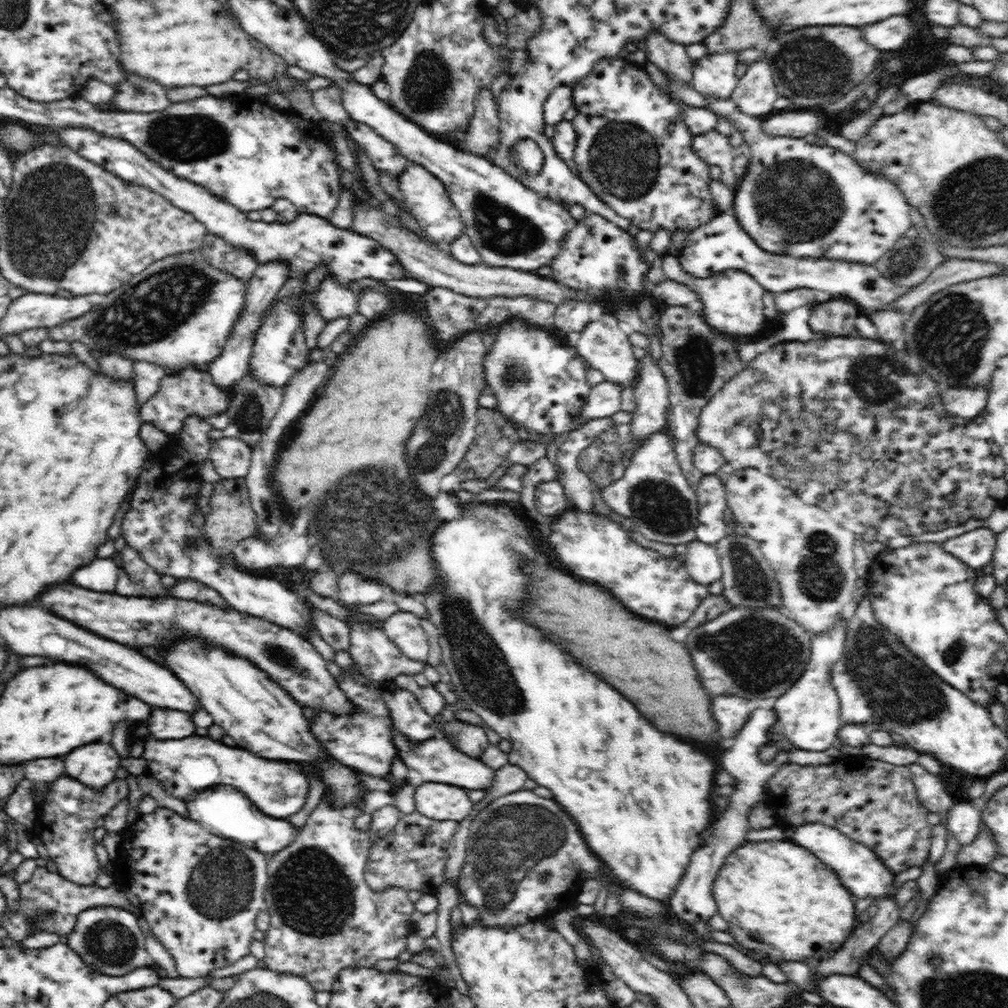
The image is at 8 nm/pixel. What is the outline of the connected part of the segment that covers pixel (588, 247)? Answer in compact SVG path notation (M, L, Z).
M589 213L582 220L577 220L574 231L571 231L562 240L560 248L560 253L550 264L552 271L554 271L551 278L574 291L591 293L614 291L616 289L635 295L642 292L642 290L647 290L643 287L643 277L651 266L646 264L644 259L641 260L634 237L630 236L627 230L618 227L614 222L608 221L602 216Z

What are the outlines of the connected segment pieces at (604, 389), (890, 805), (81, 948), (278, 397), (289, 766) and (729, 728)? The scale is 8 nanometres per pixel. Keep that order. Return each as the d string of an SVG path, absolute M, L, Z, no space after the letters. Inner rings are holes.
M603 381L591 387L590 396L586 398L582 412L576 414L574 429L579 429L584 423L595 418L611 417L620 411L620 394L623 388L612 381Z
M844 756L829 764L796 765L784 763L766 784L764 803L773 812L774 826L803 825L820 822L867 846L894 873L908 870L912 866L922 867L930 852L929 811L916 797L916 785L912 781L912 771L908 765L896 766L882 760L866 759L858 756Z
M95 906L78 914L73 931L67 936L67 946L81 959L108 976L124 976L138 967L150 967L153 962L146 949L146 937L138 924L138 916L115 906Z
M247 371L236 384L236 389L238 391L233 394L227 410L229 416L228 425L223 430L213 428L208 432L208 435L210 435L210 440L212 441L224 437L239 438L246 442L248 446L254 448L260 442L262 434L270 428L270 422L272 422L282 404L283 387L260 384Z
M197 735L184 740L154 740L149 736L142 742L144 754L141 757L147 762L147 773L164 786L167 794L184 803L186 799L214 785L236 787L261 812L276 820L286 820L306 803L310 781L306 771L294 761L260 758L248 750L230 748L220 741Z
M737 695L712 698L712 712L720 726L722 738L730 738L730 736L739 734L754 708L750 704L752 704L752 700L744 700Z

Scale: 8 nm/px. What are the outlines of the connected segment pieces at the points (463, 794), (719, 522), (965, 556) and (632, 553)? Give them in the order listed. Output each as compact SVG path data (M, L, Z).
M423 782L417 786L416 811L431 820L462 821L473 812L468 790L451 784Z
M706 474L694 489L698 499L696 539L716 546L718 540L731 533L724 521L724 512L728 508L725 484L715 474Z
M978 527L942 542L942 549L952 553L966 565L982 569L992 560L996 535L990 527Z
M572 508L558 514L550 528L552 528L552 534L548 536L548 542L554 548L560 562L572 574L608 588L628 610L632 610L640 616L646 616L646 618L652 618L652 620L658 620L664 624L682 624L694 614L696 607L709 595L706 585L702 585L690 577L684 562L677 560L675 556L662 556L653 547L643 547L633 541L628 536L628 532L620 527L620 524L604 515Z

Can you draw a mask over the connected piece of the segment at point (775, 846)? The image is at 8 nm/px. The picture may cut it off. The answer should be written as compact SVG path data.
M790 840L748 841L725 856L714 880L714 900L717 912L728 922L729 932L748 950L776 960L814 958L836 946L844 946L846 938L855 927L854 896L842 884L837 874L824 864L813 852Z

